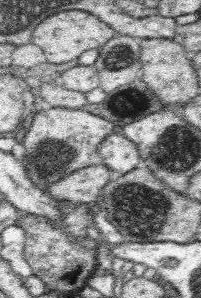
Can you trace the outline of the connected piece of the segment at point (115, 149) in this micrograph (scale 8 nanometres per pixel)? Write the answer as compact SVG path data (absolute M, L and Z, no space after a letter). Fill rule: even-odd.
M119 129L98 143L98 152L102 163L119 176L134 170L142 161L135 143L119 133Z

